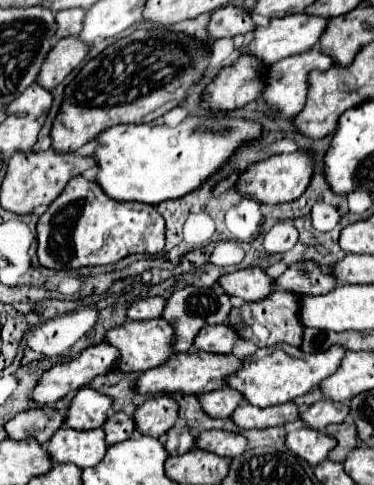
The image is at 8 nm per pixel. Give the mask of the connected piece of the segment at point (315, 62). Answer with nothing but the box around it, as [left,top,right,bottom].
[261,49,333,117]

